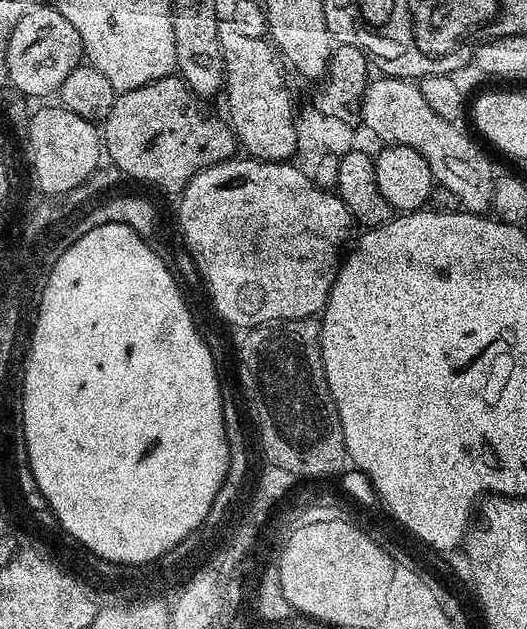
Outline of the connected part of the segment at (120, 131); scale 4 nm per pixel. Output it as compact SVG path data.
M179 76L117 93L114 108L102 123L102 146L107 157L112 157L111 165L128 178L180 192L199 170L233 157L238 150L236 131L223 117L207 114L199 104L197 95Z

